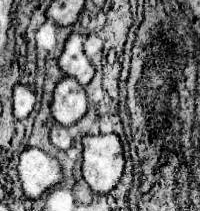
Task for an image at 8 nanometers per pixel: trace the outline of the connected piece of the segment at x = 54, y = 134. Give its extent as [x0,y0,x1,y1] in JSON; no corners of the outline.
[50,123,72,151]

